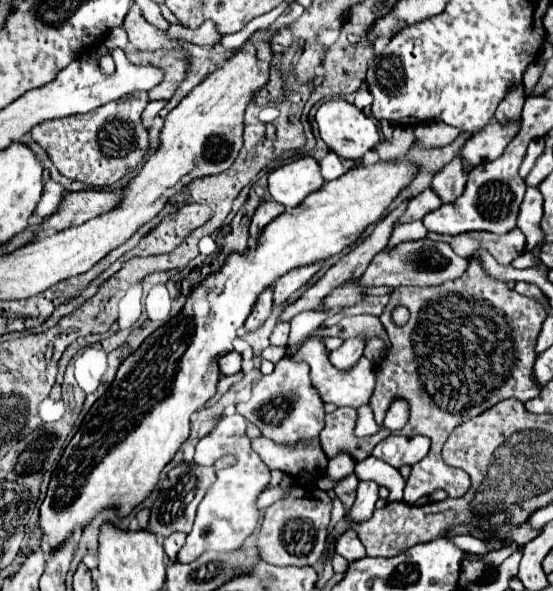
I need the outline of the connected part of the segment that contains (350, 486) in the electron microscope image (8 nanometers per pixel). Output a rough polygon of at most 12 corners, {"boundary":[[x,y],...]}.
{"boundary":[[349,474],[335,482],[333,492],[345,507],[345,516],[356,498],[359,478]]}

